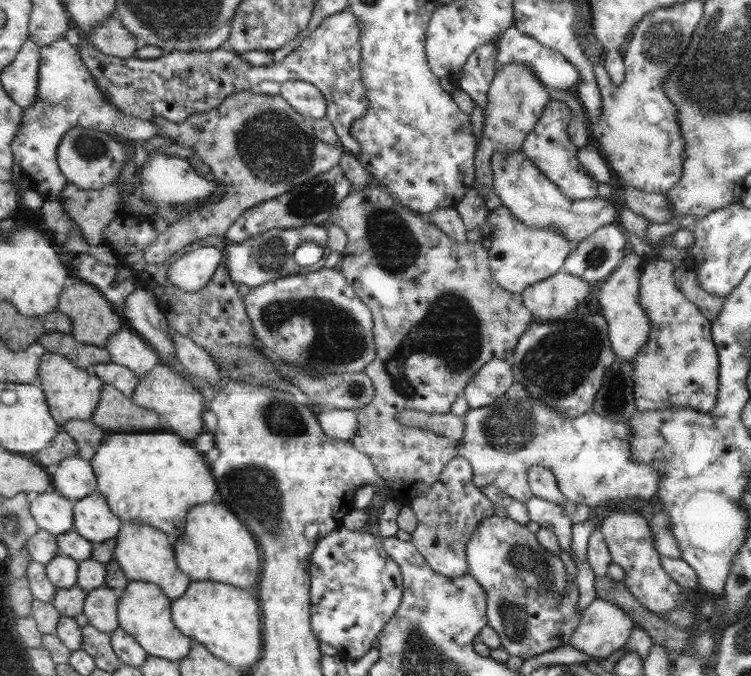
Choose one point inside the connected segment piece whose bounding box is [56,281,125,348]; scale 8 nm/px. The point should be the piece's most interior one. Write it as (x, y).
(94, 319)

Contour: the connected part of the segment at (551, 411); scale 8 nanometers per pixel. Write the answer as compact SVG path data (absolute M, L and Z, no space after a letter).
M514 383L512 387L502 396L499 396L492 404L482 408L469 408L465 412L464 436L456 442L457 456L464 457L470 463L473 470L473 483L482 490L485 486L493 484L509 497L519 500L529 514L529 520L538 522L541 527L548 528L557 536L561 548L571 554L572 544L572 521L566 515L564 507L558 503L534 496L529 487L528 469L531 466L544 466L554 474L559 489L564 498L571 503L586 504L590 508L602 506L603 504L615 504L626 502L626 500L648 500L654 496L661 470L655 466L655 462L638 464L631 458L631 440L633 432L631 426L624 422L608 420L593 409L587 410L576 418L563 416L557 408L548 406L541 400L536 400L528 395L522 384Z

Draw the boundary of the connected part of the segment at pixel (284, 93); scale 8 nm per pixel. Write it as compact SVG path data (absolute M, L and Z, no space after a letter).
M288 80L281 83L279 95L302 117L312 120L325 117L327 112L326 99L313 84Z

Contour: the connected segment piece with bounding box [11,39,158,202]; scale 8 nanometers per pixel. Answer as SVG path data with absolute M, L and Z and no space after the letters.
M66 39L52 41L39 47L38 92L36 102L24 108L20 132L13 136L11 150L13 160L26 171L34 187L44 201L60 202L62 189L68 186L68 179L62 175L57 163L58 146L64 134L72 128L92 128L109 134L114 132L127 140L149 141L158 135L158 126L150 121L140 120L124 114L113 106L98 90L95 78L84 66L76 46Z

